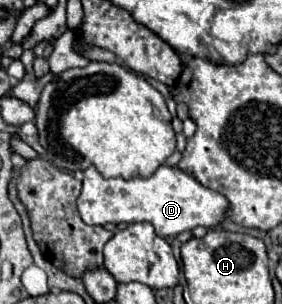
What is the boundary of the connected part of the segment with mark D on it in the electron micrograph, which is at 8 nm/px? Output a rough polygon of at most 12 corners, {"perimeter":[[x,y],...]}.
{"perimeter":[[87,168],[87,224],[153,224],[169,238],[213,228],[229,202],[179,168],[103,178]]}

